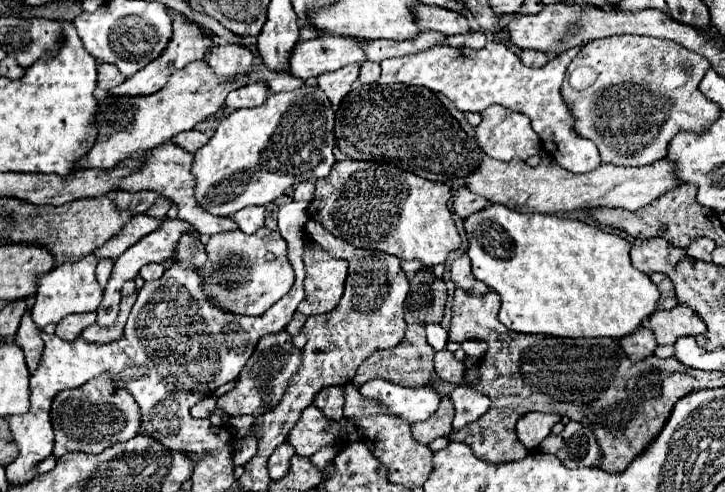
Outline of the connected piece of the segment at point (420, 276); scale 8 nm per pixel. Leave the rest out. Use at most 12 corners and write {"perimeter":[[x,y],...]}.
{"perimeter":[[427,269],[411,279],[405,323],[441,323],[447,287]]}

